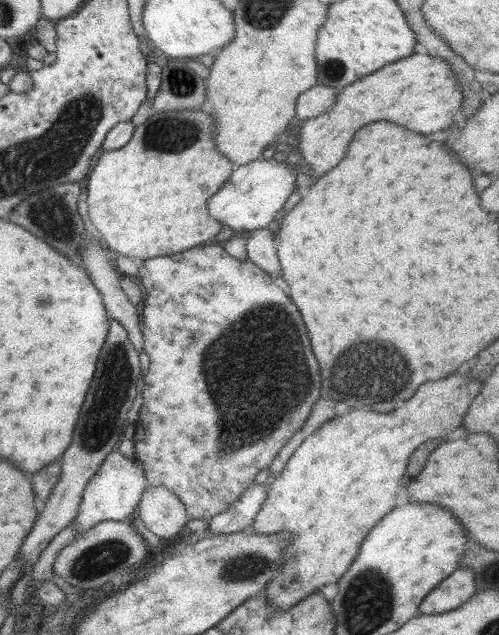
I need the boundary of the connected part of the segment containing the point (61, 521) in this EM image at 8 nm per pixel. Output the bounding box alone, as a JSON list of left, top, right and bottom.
[20,317,143,564]

